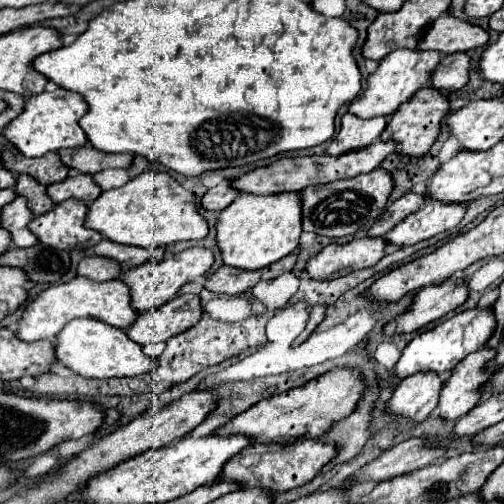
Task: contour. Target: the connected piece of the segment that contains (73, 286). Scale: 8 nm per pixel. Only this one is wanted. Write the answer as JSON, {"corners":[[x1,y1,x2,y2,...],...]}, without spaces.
{"corners":[[75,277,67,283,51,285,51,287,43,289,33,301,29,301,23,307,23,315,19,319,19,327,17,327,15,335,27,343,39,341,39,339,53,341,55,333,59,333,59,329,63,329,63,325,67,321,79,319,79,317,99,319,107,325,127,329,131,325,131,321,135,321,137,315,139,313,131,309,129,289,125,289,125,285,121,281,113,279,113,281,105,281,105,283,95,283,95,281,87,281,83,277]]}

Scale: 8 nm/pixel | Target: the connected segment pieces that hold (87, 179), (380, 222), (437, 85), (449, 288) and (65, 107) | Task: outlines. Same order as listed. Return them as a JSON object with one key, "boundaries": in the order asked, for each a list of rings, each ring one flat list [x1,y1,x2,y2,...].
{"boundaries":[[[69,175,65,181,47,187,47,195,53,203,63,203,65,199,79,199,85,205,101,195,101,187,91,179,91,175]],[[411,193,403,195,391,207,387,207,385,213,371,225,371,229,367,231,367,237,383,237,387,231,391,231,397,223,401,223,407,215,411,215,423,203,425,203,423,193,421,195,411,195]],[[453,53,445,55,431,73,429,85,437,91,457,91,469,81,469,55]],[[451,277,441,285,427,285,417,291,411,309,385,325,385,333,411,333,431,321,445,317,467,301,469,285,459,277]],[[67,89,43,91,25,101,25,109,15,117,5,129,3,137,13,143,25,157,43,157,49,151,59,151,65,147,83,147,87,143,85,133,79,129,79,119,87,111,83,99]]]}

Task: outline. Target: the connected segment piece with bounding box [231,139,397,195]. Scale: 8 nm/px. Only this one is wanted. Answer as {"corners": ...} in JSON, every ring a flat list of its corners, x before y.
{"corners":[[375,141,365,149,357,149,357,151,349,151,343,153,339,157,331,157,331,155,319,155,319,157,283,157,271,165,265,167,257,167,237,179,231,181,231,187,237,191,245,191,245,193,253,193,253,195,277,195,277,193,285,193,285,191,303,191,309,185,321,185,321,183,331,183,337,179,347,179,347,177,355,177,361,173,369,173,373,169,379,167,379,163,397,149,397,145,393,141]]}

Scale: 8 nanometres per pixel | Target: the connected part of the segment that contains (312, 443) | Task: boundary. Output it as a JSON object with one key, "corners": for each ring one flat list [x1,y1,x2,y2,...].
{"corners":[[301,439,293,443,253,443,239,457,227,461,227,469,223,469,223,477,231,477,233,481,243,481,243,487,265,487,275,493,289,491,293,487,309,483,317,471,327,465,337,455,337,445,325,443,321,439]]}

